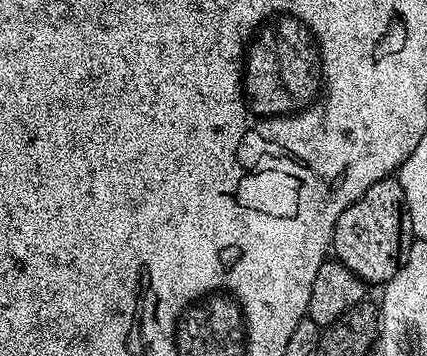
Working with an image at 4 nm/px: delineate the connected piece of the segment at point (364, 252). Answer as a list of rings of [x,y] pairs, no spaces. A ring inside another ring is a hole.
[[[390,177],[383,181],[375,181],[375,185],[371,185],[371,189],[367,189],[367,193],[363,193],[363,197],[359,197],[359,201],[355,201],[342,213],[335,225],[331,251],[336,262],[351,269],[351,273],[355,273],[367,285],[373,285],[373,283],[384,285],[391,281],[401,267],[407,248],[405,235],[407,236],[407,212],[403,185],[395,177]]]

